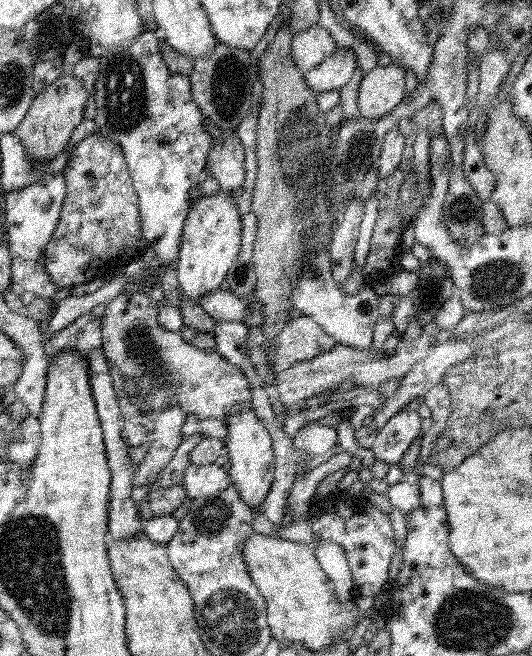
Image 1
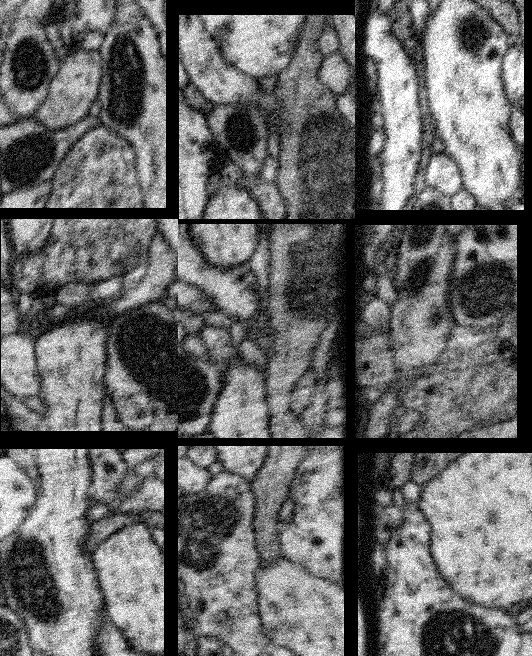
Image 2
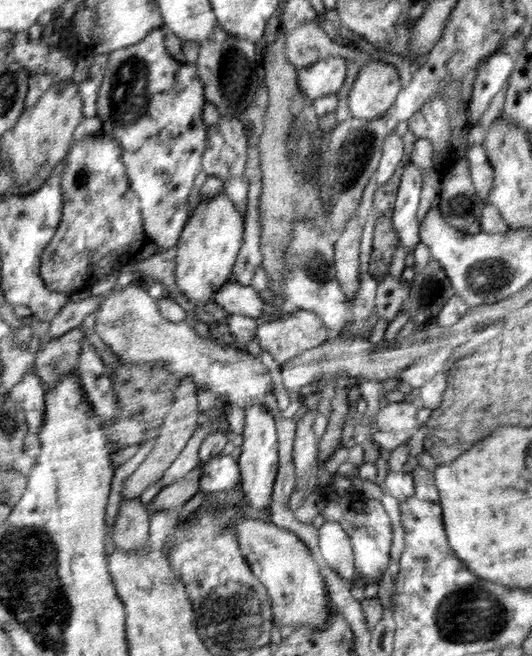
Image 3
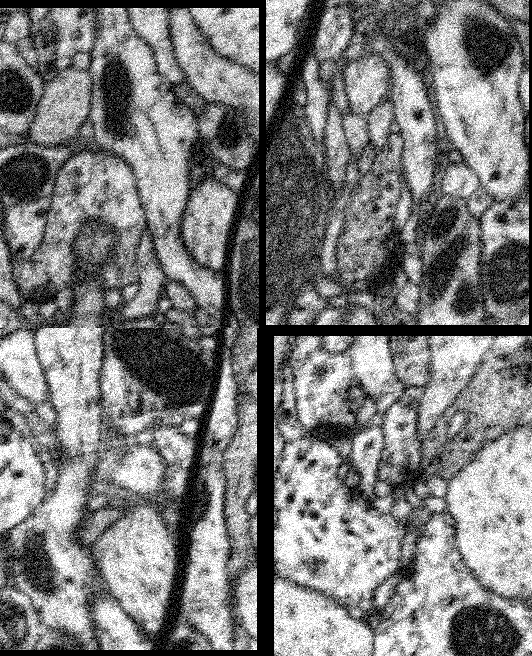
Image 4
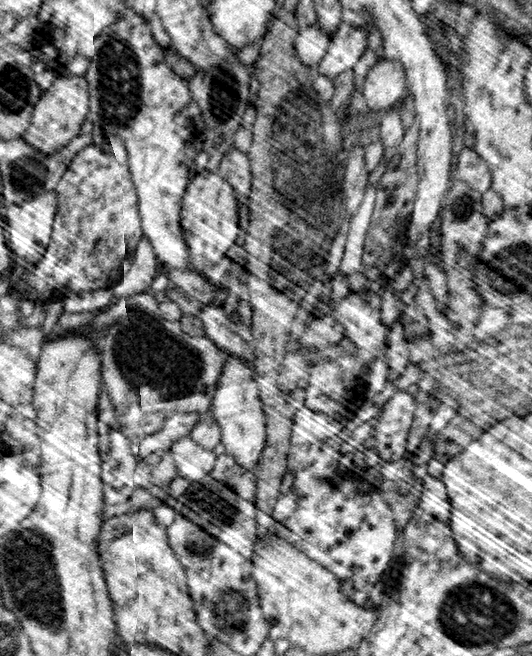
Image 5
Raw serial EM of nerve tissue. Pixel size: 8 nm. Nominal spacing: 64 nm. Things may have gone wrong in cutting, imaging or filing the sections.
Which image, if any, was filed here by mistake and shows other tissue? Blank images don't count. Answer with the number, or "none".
none

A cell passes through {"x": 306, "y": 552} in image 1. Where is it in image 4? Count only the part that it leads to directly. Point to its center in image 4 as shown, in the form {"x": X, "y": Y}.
{"x": 328, "y": 644}

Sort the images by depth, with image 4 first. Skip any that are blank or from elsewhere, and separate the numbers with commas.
4, 2, 5, 1, 3

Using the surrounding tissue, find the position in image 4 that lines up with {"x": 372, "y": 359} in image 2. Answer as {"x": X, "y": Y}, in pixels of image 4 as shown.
{"x": 417, "y": 359}

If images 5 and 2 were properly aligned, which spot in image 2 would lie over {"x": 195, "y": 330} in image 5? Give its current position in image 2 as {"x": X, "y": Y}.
{"x": 200, "y": 353}

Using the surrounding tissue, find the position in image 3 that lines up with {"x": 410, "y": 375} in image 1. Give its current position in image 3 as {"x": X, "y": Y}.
{"x": 405, "y": 368}

